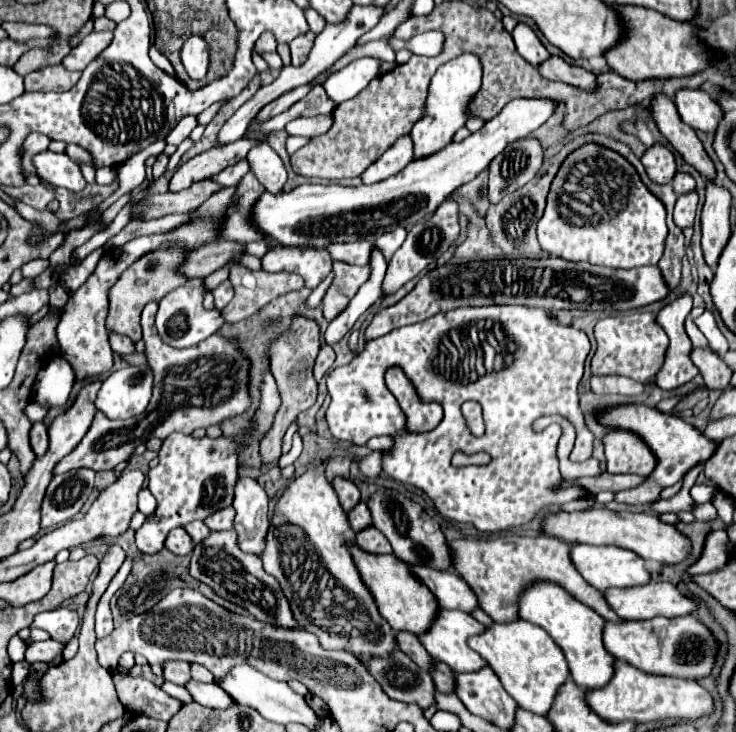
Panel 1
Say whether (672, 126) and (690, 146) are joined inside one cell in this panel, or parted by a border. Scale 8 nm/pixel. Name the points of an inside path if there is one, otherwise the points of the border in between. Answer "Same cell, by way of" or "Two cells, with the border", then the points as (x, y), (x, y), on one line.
Same cell, by way of (679, 138)

